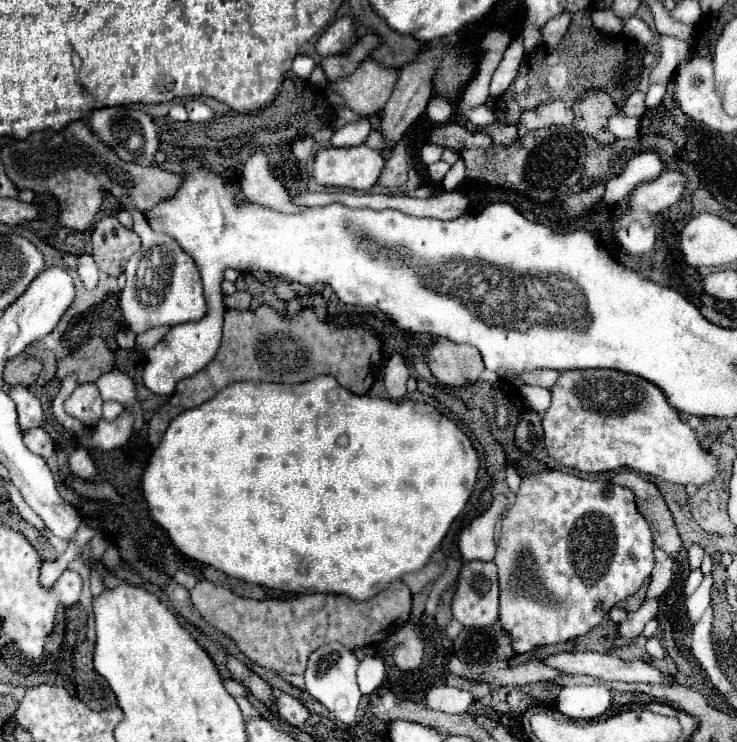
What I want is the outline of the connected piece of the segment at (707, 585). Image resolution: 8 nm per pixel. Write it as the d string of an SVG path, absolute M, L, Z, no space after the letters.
M712 574L704 576L702 584L700 584L700 586L696 588L696 592L688 598L686 608L688 608L688 620L690 620L690 624L696 624L698 618L702 616L702 612L708 608L708 604L710 604L710 590L712 590L712 584L714 584Z

